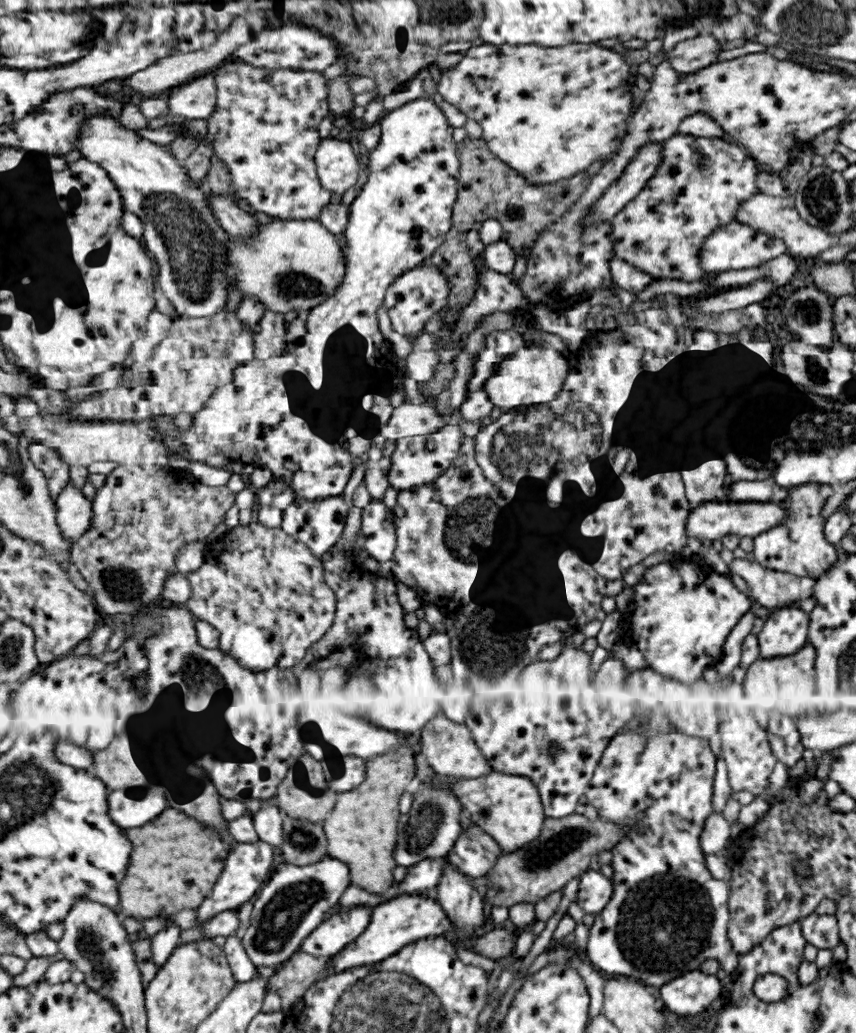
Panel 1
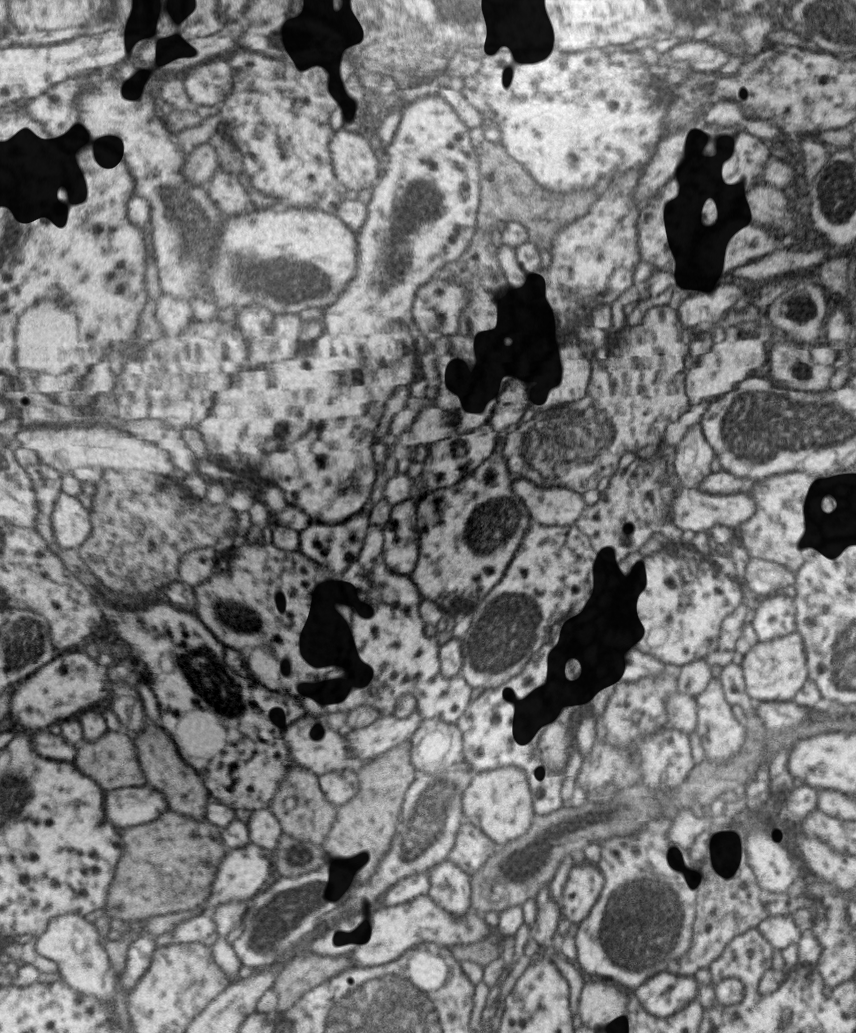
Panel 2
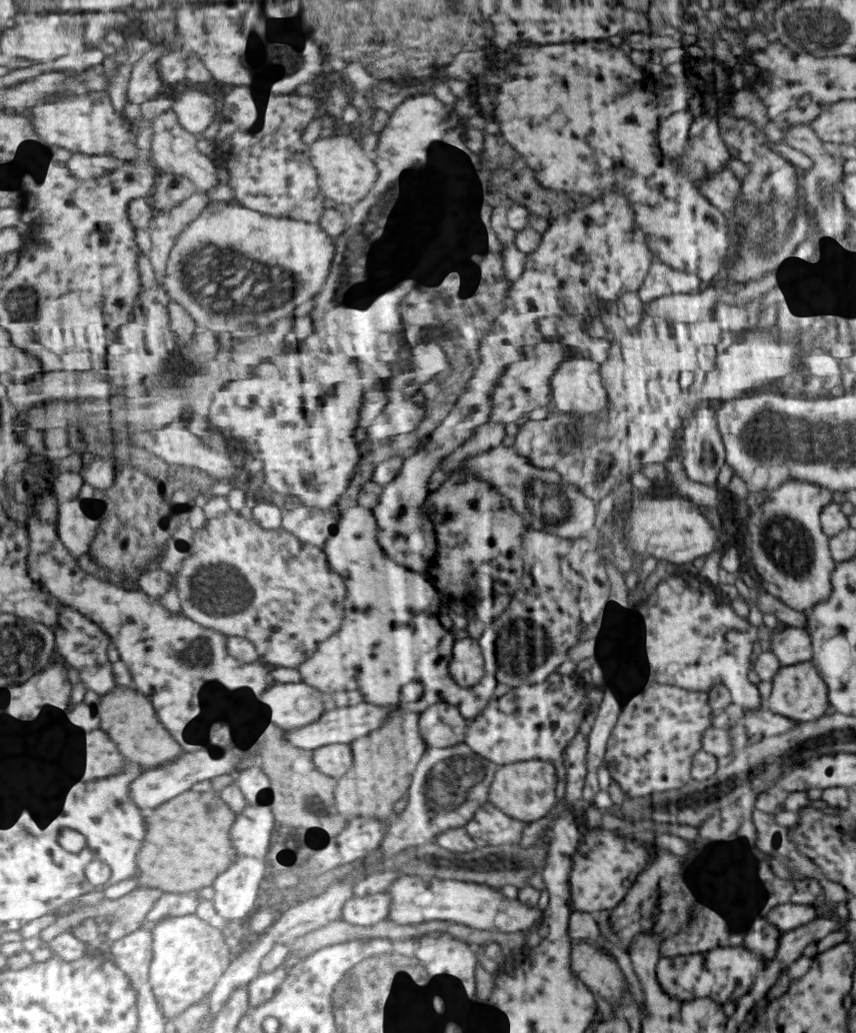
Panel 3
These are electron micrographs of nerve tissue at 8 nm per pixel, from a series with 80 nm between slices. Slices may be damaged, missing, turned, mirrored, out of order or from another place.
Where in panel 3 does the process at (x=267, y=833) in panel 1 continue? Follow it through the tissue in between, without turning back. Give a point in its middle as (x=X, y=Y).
(x=255, y=784)

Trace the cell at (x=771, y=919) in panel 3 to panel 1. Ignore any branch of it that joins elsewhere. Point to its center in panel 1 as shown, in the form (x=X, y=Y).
(x=819, y=931)

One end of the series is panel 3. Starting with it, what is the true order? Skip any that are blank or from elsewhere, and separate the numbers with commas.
3, 2, 1

